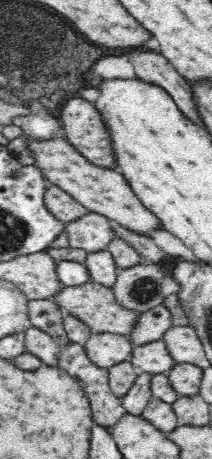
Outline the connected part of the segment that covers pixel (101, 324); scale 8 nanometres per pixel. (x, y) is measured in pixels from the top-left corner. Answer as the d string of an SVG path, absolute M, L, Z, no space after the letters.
M92 281L85 285L65 286L52 299L55 299L58 307L61 307L61 311L73 314L85 322L93 334L107 332L129 336L139 321L140 313L121 306L110 286Z

